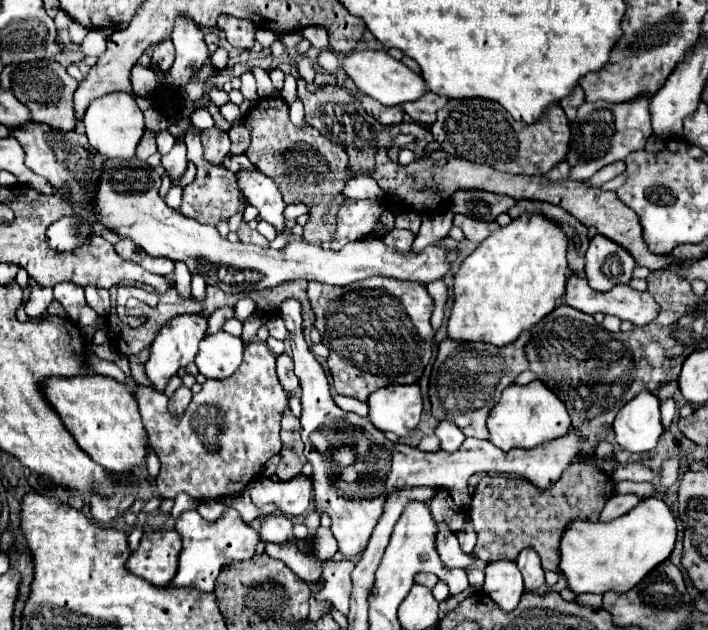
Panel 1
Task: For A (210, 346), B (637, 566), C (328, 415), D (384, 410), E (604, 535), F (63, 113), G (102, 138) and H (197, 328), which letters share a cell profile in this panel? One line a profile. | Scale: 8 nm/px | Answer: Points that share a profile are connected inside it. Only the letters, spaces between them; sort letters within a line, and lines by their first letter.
A
B E
C
D
F
G
H

